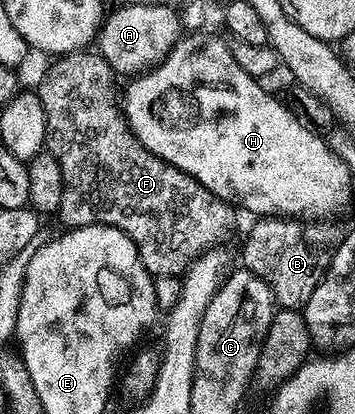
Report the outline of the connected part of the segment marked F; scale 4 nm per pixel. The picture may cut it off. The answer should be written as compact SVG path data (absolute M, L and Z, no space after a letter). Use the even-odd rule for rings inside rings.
M75 52L72 54L63 54L50 66L50 71L42 78L42 83L36 87L38 99L44 104L44 116L46 117L46 144L45 149L52 155L56 156L56 164L60 164L60 172L64 175L64 194L60 196L60 208L57 217L62 218L64 226L73 228L76 226L115 226L120 228L134 241L138 249L140 260L146 264L146 271L152 276L172 277L181 276L186 273L186 269L194 259L199 258L201 254L205 254L207 250L213 250L219 245L218 242L230 229L234 226L235 207L227 204L223 198L218 198L212 192L208 192L208 188L204 188L204 184L197 182L192 176L188 176L188 172L180 172L180 168L176 168L172 164L168 164L164 160L160 160L152 152L148 152L140 144L140 140L136 140L136 136L130 133L130 125L126 123L126 119L120 109L120 98L114 94L114 81L116 75L114 69L102 59L102 55L97 52Z

